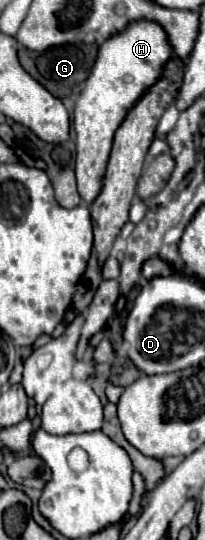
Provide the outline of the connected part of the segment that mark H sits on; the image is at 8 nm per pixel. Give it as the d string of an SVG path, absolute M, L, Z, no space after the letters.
M149 20L131 22L121 34L109 38L97 54L95 66L77 96L73 112L73 129L77 134L77 190L81 198L91 204L103 186L103 176L111 152L113 134L123 122L127 110L143 96L143 92L157 82L165 62L173 56L163 28Z

